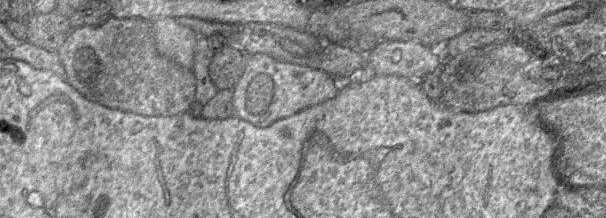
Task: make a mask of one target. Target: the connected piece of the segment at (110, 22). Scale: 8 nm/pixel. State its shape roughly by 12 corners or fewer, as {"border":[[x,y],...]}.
{"border":[[152,22],[72,28],[57,54],[88,100],[142,116],[188,112],[193,71]]}

